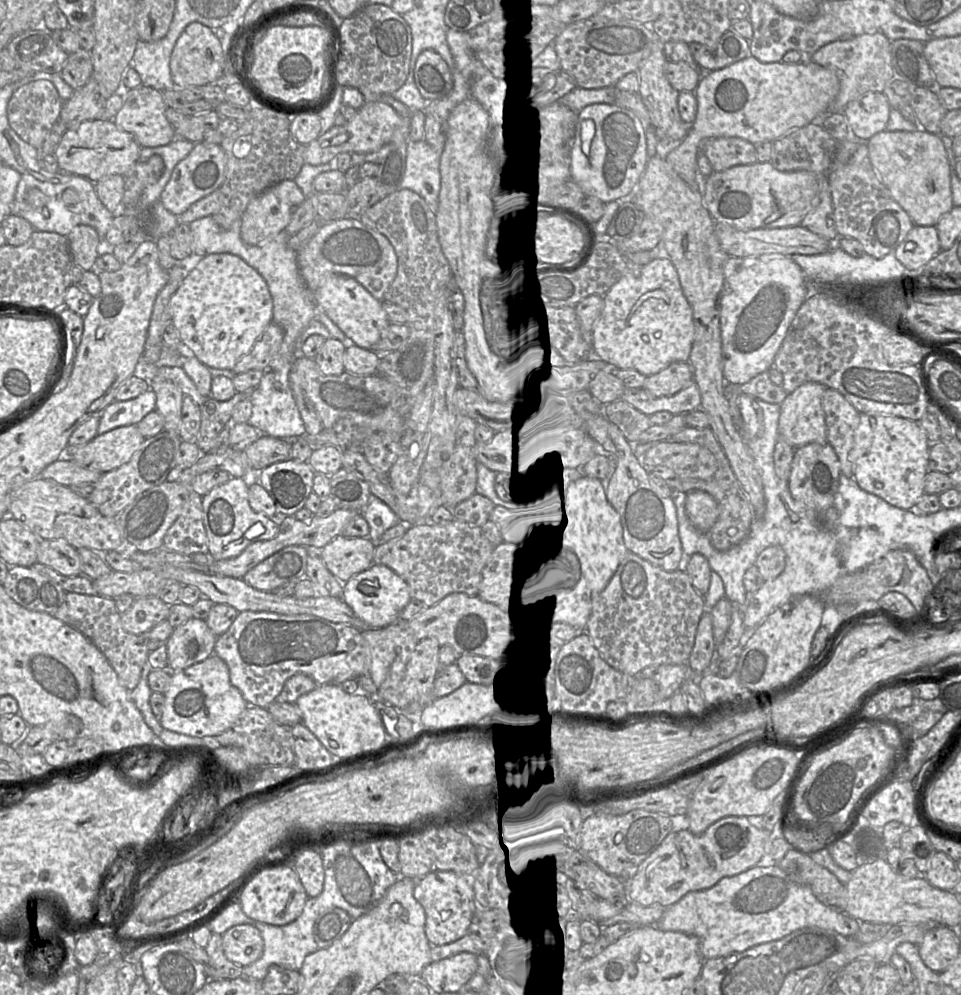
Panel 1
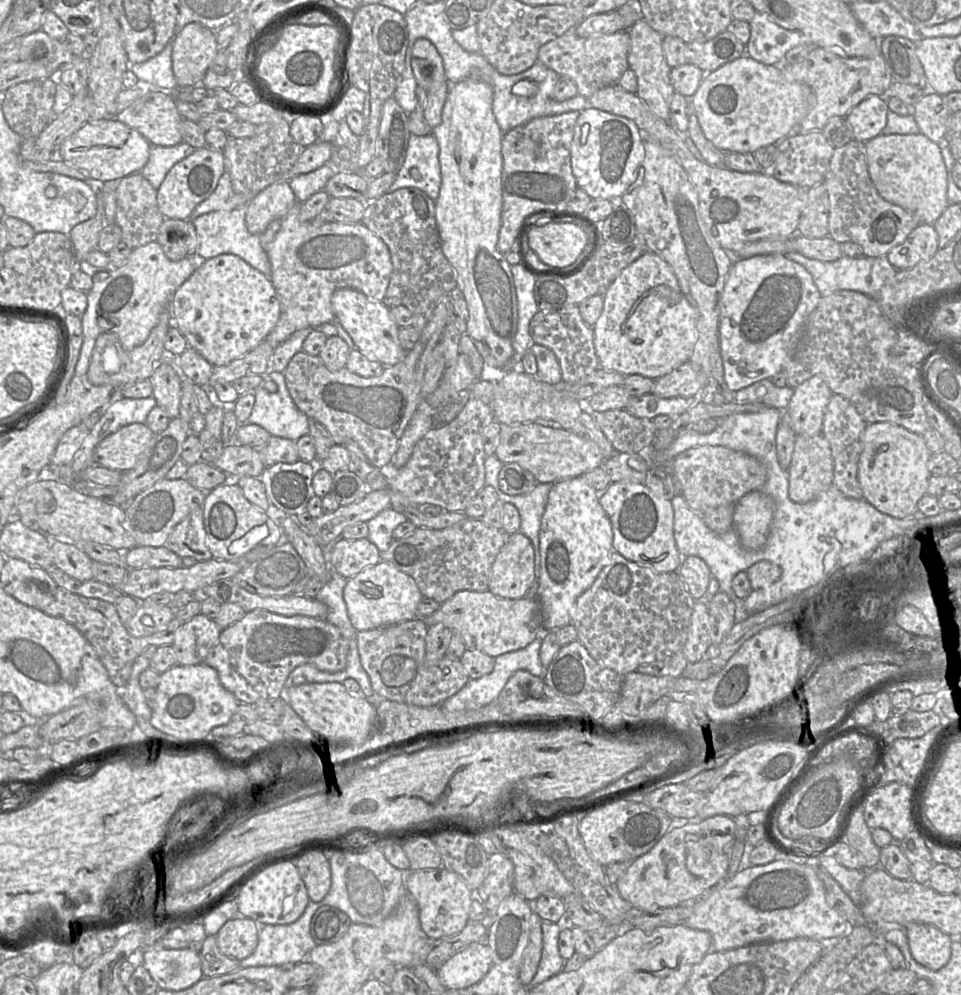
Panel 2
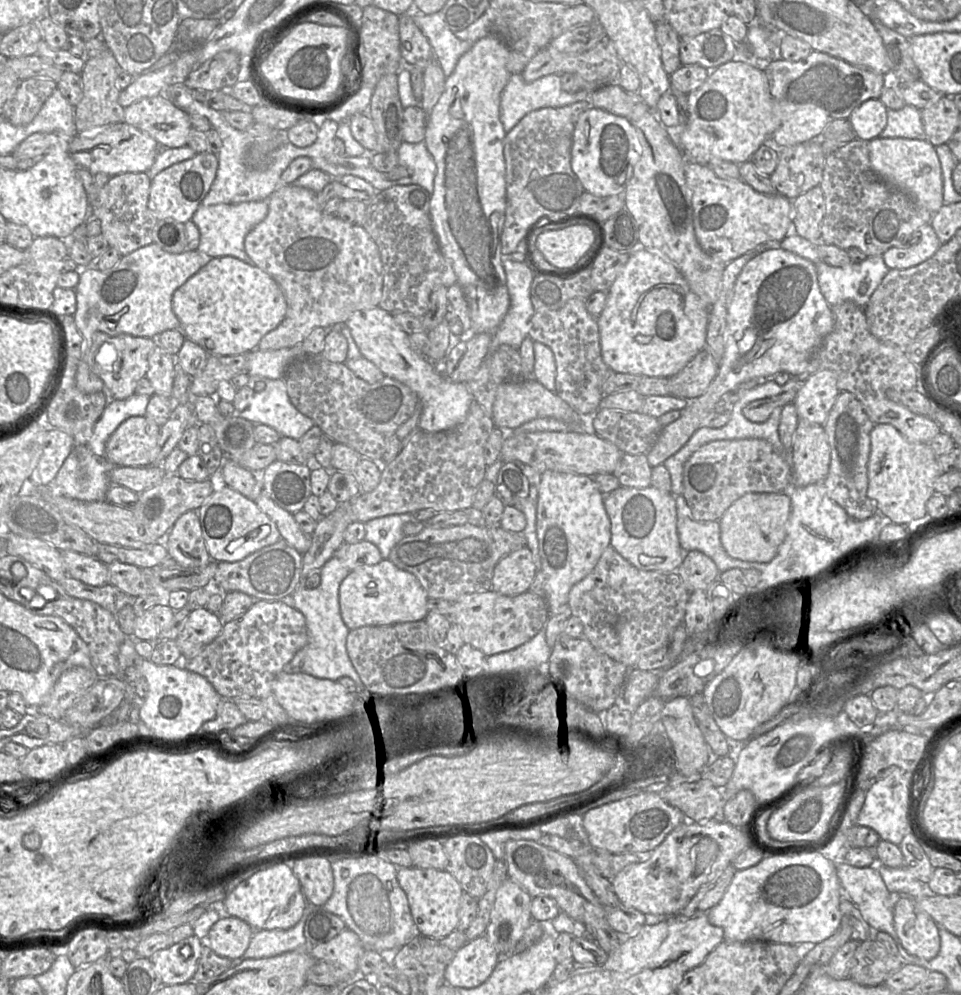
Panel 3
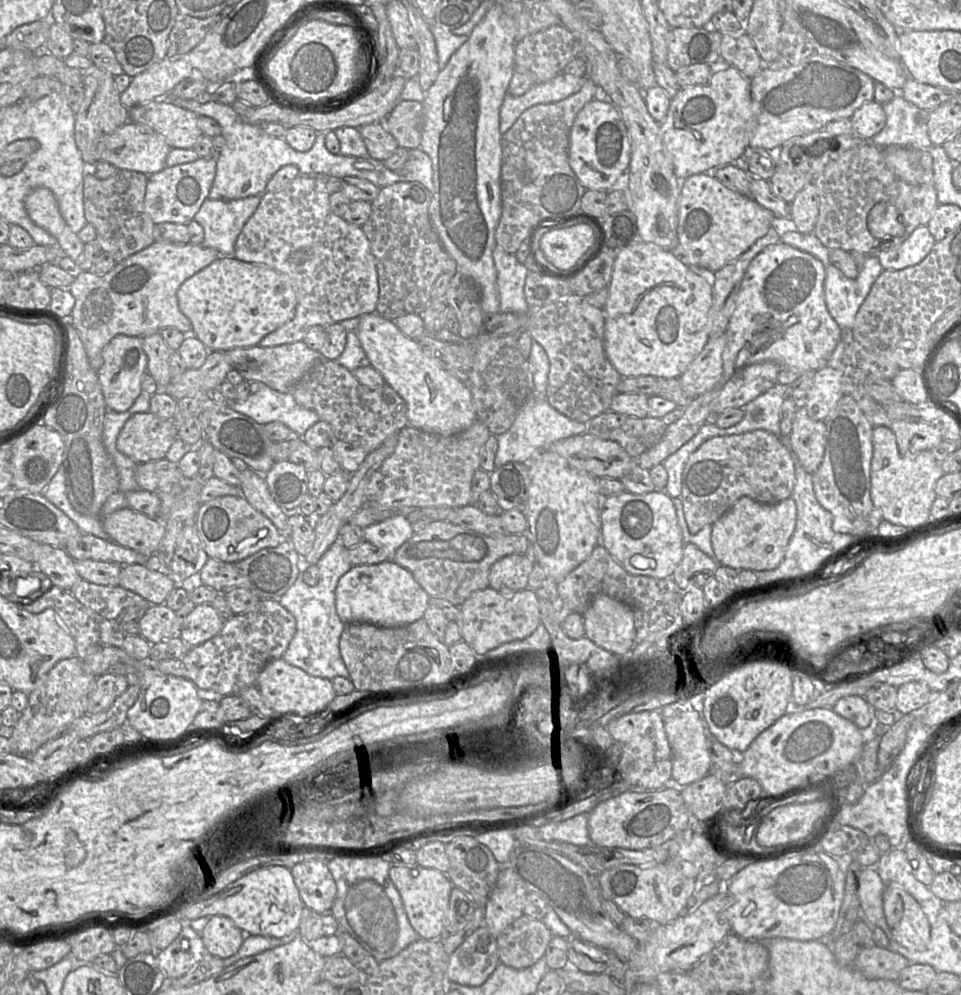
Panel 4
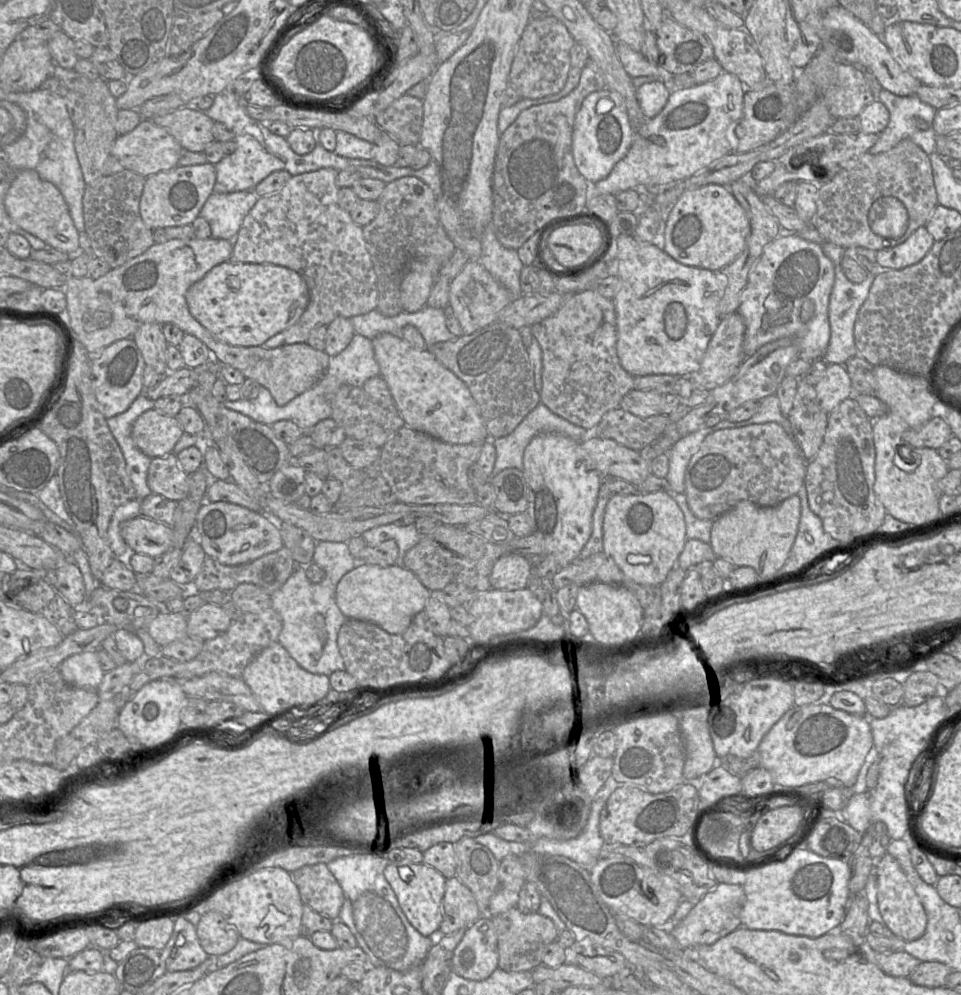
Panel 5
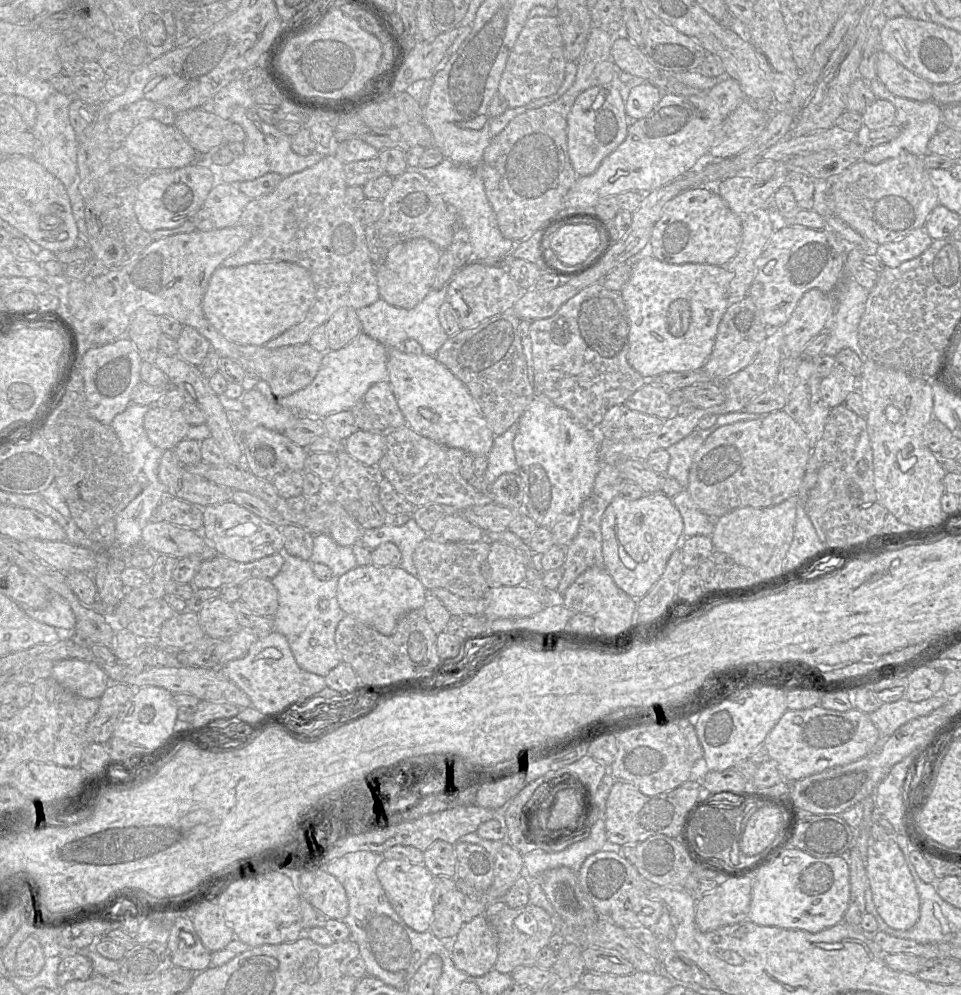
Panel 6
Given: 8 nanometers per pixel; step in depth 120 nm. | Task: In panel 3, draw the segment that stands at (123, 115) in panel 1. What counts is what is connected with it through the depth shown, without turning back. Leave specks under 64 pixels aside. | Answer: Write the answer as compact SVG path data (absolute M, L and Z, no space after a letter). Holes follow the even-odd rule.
M164 96L144 98L126 107L124 121L148 134L162 148L188 146L190 116Z

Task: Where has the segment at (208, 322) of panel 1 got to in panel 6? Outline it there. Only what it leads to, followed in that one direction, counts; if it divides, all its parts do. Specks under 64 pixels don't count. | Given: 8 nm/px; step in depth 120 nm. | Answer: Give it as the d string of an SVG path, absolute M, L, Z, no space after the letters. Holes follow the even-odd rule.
M263 261L238 267L220 265L210 277L202 308L208 322L227 340L264 346L298 324L315 299L315 284L304 267L287 261Z

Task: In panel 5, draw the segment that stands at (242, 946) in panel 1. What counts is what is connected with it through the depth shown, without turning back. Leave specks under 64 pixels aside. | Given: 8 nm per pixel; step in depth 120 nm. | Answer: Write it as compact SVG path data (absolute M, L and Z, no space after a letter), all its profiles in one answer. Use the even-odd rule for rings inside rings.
M219 912L201 914L196 927L200 945L209 957L218 957L231 951L240 939L238 931Z

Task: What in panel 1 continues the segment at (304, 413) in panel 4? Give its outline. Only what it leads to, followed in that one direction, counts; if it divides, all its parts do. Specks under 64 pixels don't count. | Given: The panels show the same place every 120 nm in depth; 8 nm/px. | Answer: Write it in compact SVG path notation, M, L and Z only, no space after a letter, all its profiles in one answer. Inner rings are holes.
M264 371L259 384L250 392L250 401L252 412L247 423L261 434L279 439L297 438L306 434L285 372Z

